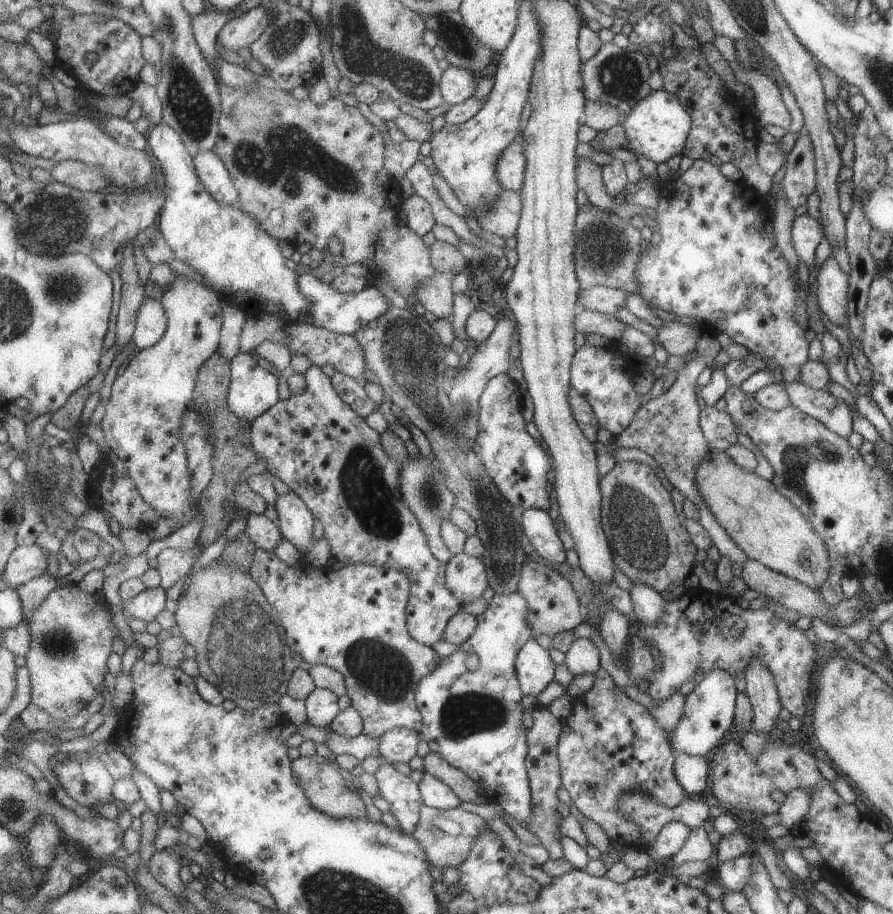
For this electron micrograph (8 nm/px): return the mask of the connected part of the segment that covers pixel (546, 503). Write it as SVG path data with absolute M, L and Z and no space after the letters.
M507 373L489 381L480 396L480 431L474 451L482 458L495 486L509 503L521 507L523 511L529 508L548 511L553 506L551 492L555 488L555 484L549 482L549 470L554 466L553 457L546 445L537 442L527 432L521 398L523 390Z

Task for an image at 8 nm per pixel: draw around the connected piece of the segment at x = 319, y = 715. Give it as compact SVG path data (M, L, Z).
M317 688L306 700L306 709L311 724L316 727L329 727L342 711L339 696L332 690Z

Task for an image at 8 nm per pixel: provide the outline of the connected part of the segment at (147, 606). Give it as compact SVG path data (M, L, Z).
M161 587L145 589L131 601L123 601L126 618L143 619L147 624L152 623L163 610L166 610L167 592Z

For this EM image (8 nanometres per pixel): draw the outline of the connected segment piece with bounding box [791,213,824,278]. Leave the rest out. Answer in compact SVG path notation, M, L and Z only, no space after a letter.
M806 213L794 218L791 226L791 244L798 258L808 266L809 278L813 274L811 273L813 271L813 252L823 237L824 232L818 219L813 219Z

